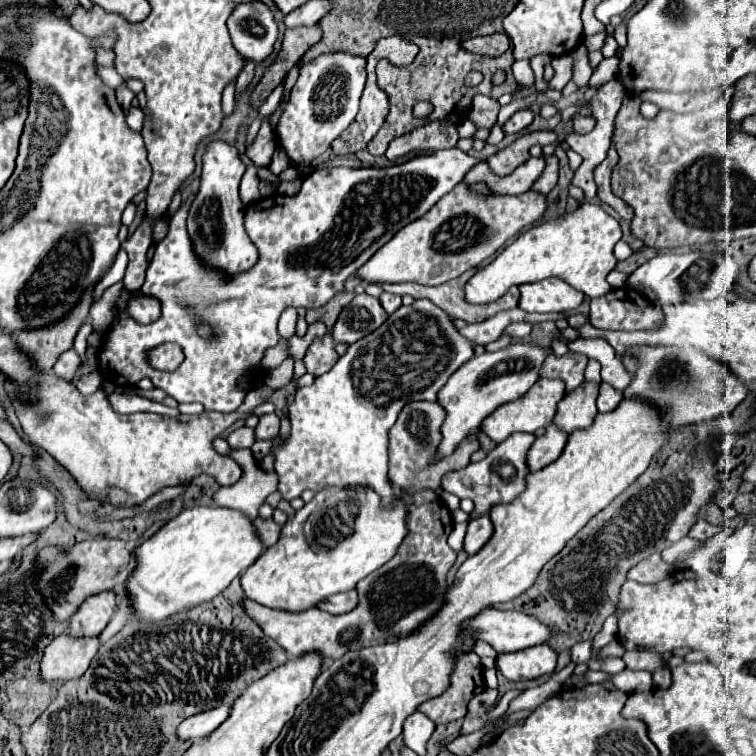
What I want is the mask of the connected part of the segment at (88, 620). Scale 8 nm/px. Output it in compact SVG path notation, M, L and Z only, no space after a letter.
M112 590L90 596L88 602L84 602L72 616L68 632L98 636L112 618L114 608L116 608L116 594Z

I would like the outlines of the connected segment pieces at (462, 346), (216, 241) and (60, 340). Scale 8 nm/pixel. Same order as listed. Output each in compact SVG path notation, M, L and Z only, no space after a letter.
M418 300L414 306L400 306L394 314L388 316L388 320L384 322L384 326L380 326L380 330L376 330L376 332L370 334L368 338L362 338L360 342L350 344L350 346L348 346L348 352L334 364L334 368L332 368L330 372L318 376L318 378L314 380L314 384L298 388L296 398L294 398L294 402L292 402L292 406L290 406L290 436L288 436L286 440L276 438L276 440L272 442L270 452L274 454L274 470L276 470L278 478L280 478L278 492L282 494L282 498L284 498L284 500L294 500L294 498L298 498L304 490L314 490L314 492L318 492L318 490L322 490L322 488L326 488L326 486L340 486L340 488L342 488L342 486L346 486L346 488L348 488L348 486L350 486L350 488L362 486L362 488L372 488L372 490L380 496L382 506L384 506L384 508L390 508L392 502L394 502L394 498L396 498L396 492L394 492L394 488L392 488L392 484L390 484L390 480L388 480L388 430L394 426L396 416L398 416L400 408L404 408L404 404L408 404L408 402L412 402L412 400L432 400L432 402L434 402L438 390L446 384L446 380L448 380L466 360L470 360L470 358L474 356L474 350L472 350L472 348L474 348L474 346L472 346L464 336L460 336L460 334L456 332L452 320L450 320L438 306L432 306L432 302L428 302L428 300Z
M212 142L202 162L200 188L186 218L192 250L204 262L204 266L212 266L228 276L236 276L250 270L258 262L258 250L244 230L246 208L238 196L238 186L246 166L242 164L238 150L226 142Z
M88 286L88 290L84 290L74 308L60 320L54 320L42 328L30 328L16 334L16 342L20 342L20 346L24 346L28 354L36 354L44 370L52 370L58 356L68 348L72 348L74 336L88 316L92 304L92 290L94 286Z

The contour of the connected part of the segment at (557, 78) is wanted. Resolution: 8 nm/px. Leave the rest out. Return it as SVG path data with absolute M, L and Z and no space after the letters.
M570 54L558 56L552 60L551 65L554 69L554 76L550 80L549 86L552 89L561 91L572 78L573 57Z

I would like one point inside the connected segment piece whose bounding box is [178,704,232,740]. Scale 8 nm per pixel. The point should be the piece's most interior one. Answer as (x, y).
(200, 725)

